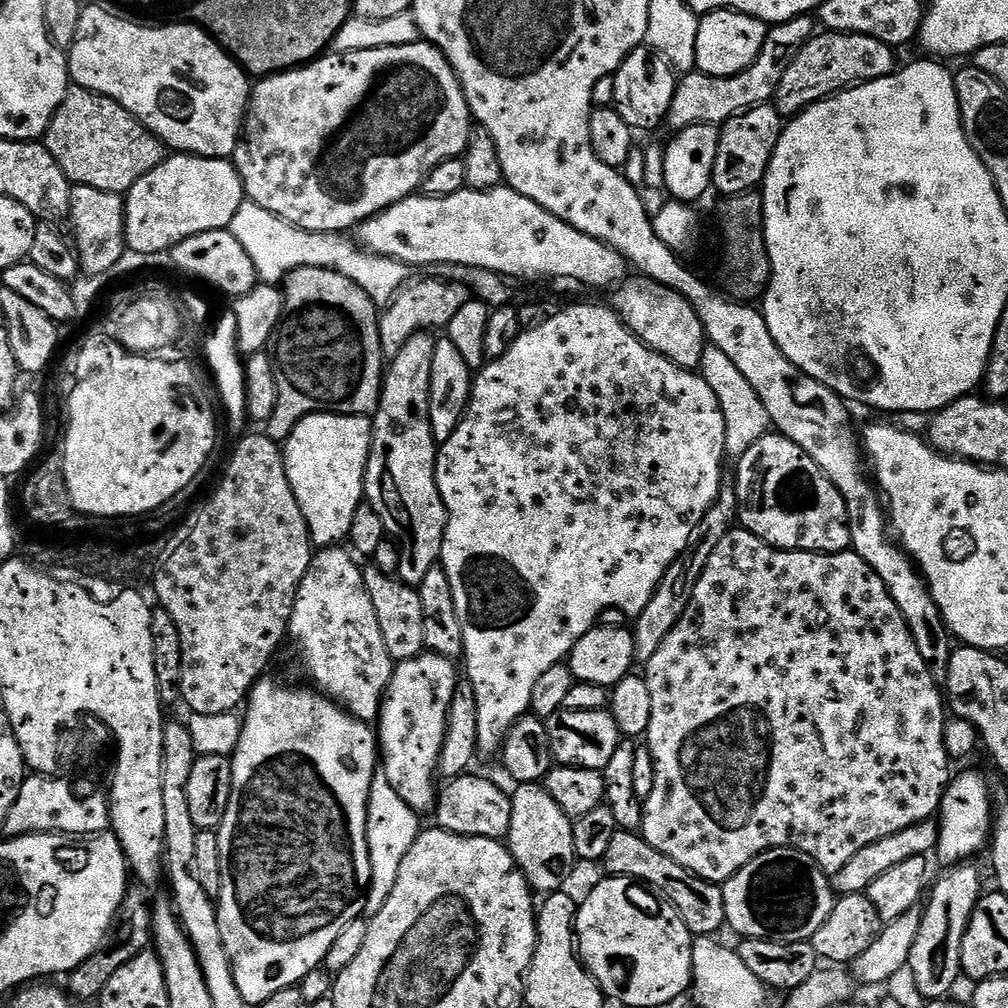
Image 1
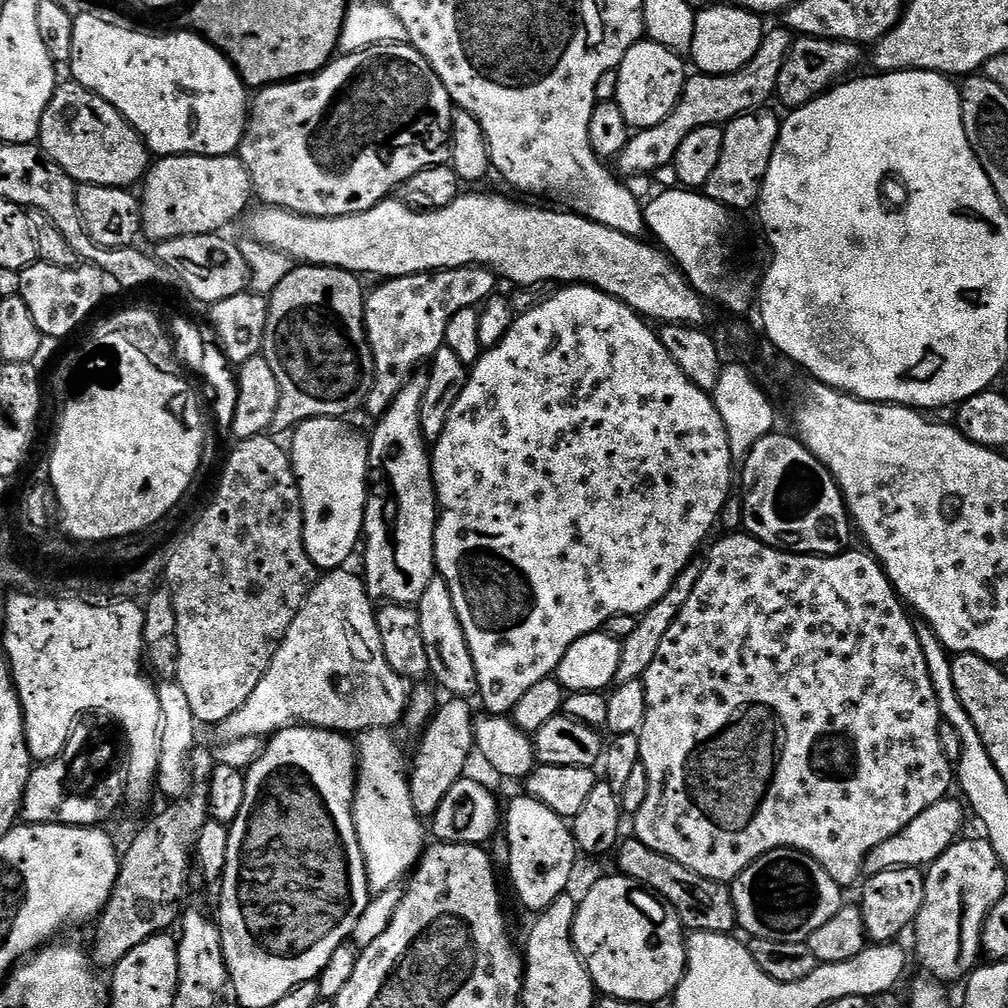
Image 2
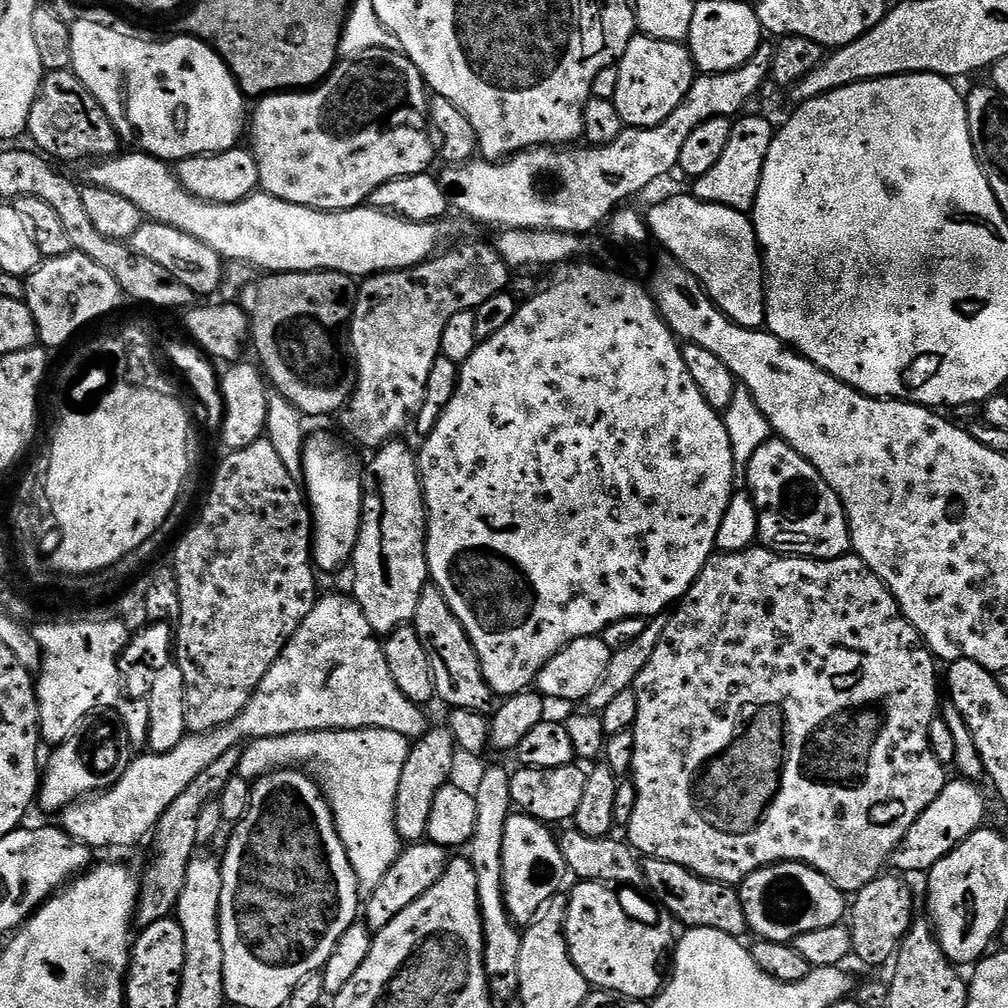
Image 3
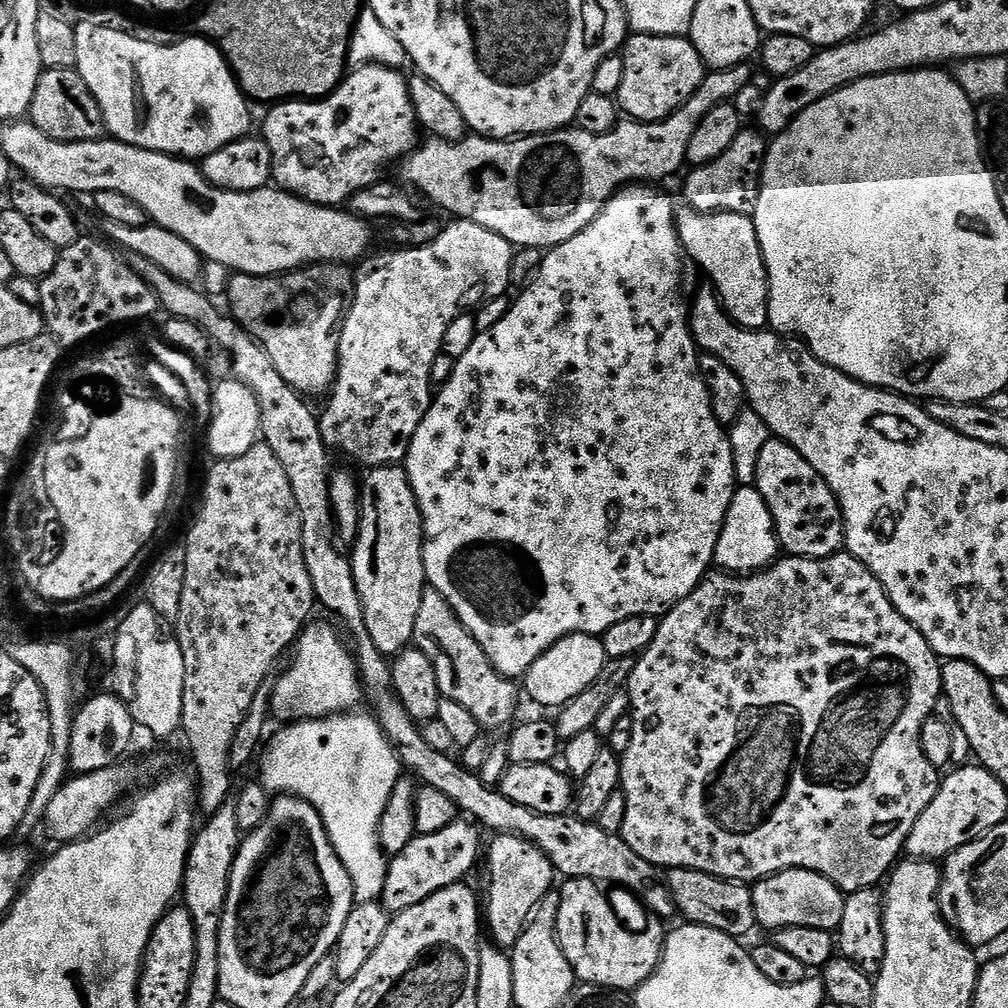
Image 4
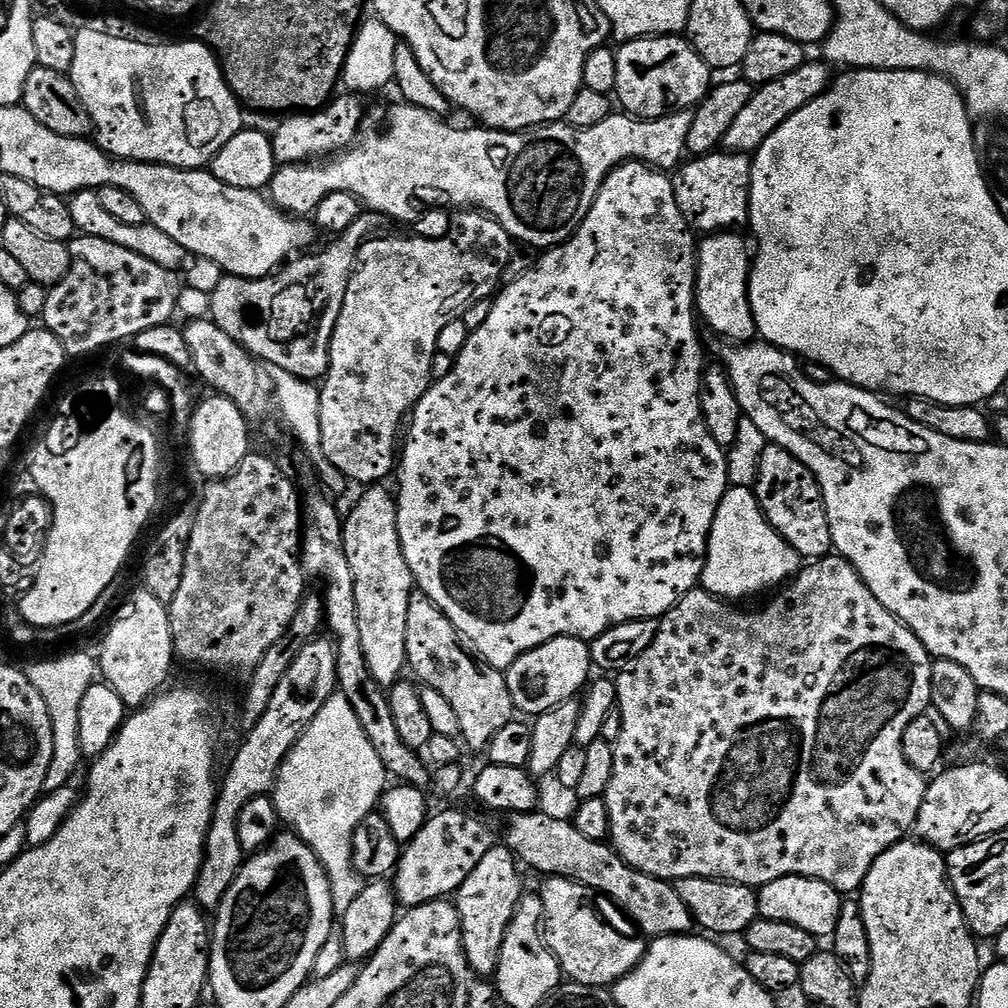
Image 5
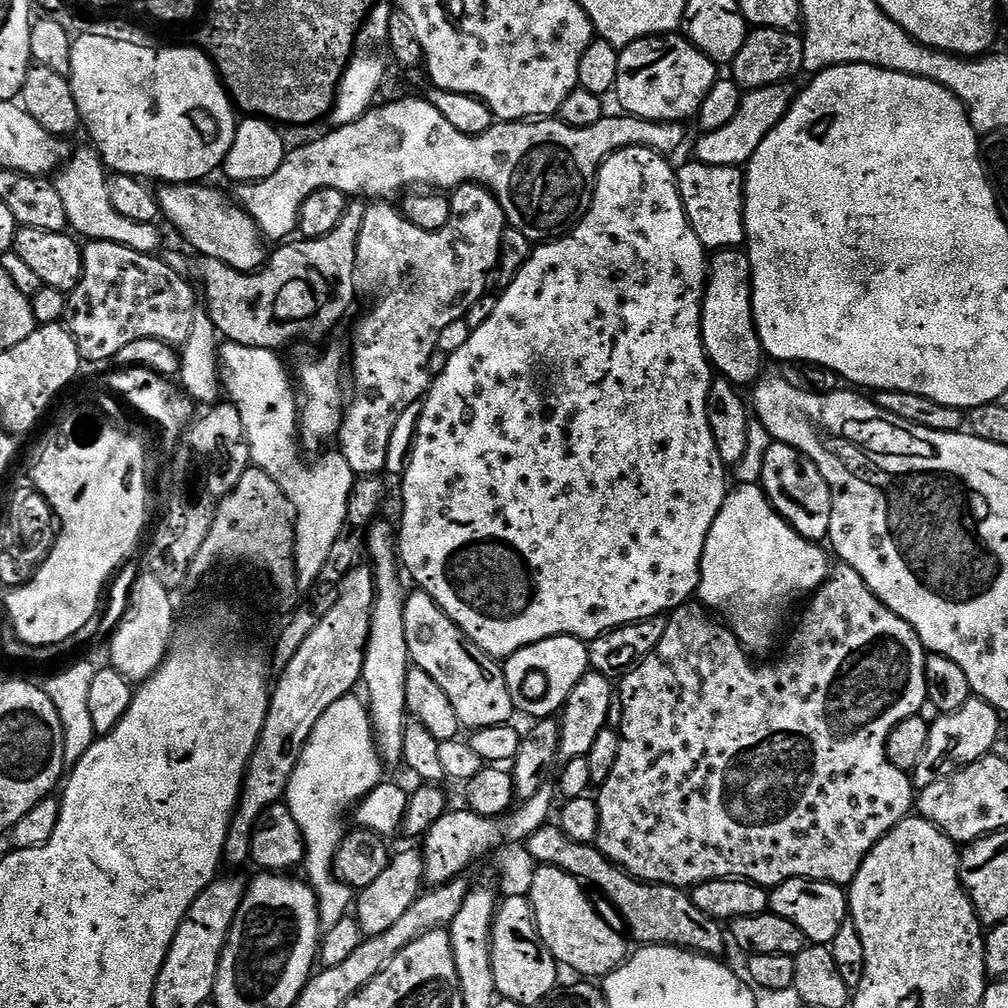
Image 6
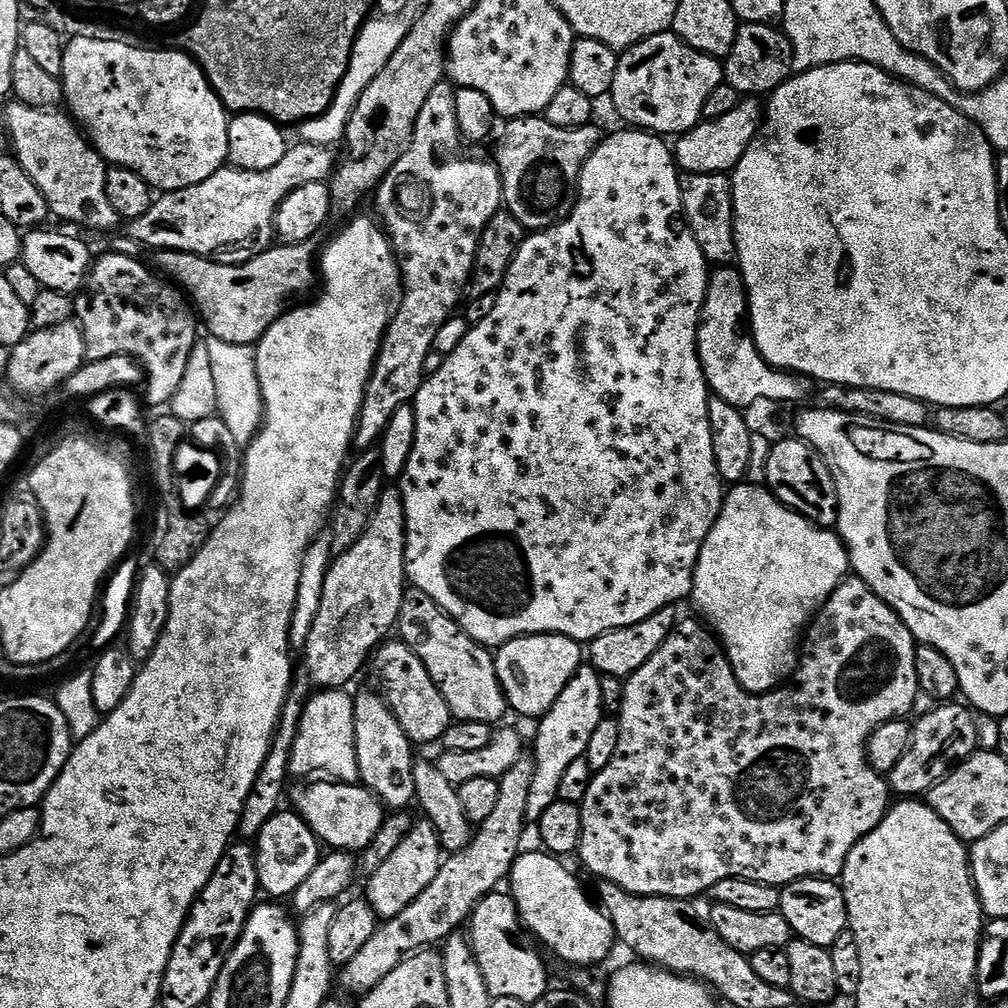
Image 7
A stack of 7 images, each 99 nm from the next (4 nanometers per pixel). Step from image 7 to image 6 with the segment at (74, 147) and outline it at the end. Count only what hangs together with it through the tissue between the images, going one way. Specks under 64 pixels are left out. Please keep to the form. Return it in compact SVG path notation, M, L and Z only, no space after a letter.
M88 148L78 149L65 164L63 161L54 180L56 190L62 198L62 206L66 208L68 228L85 241L105 240L121 244L130 250L149 254L159 253L159 227L156 224L139 224L130 218L122 218L122 214L118 214L114 206L110 206L106 165L99 152Z

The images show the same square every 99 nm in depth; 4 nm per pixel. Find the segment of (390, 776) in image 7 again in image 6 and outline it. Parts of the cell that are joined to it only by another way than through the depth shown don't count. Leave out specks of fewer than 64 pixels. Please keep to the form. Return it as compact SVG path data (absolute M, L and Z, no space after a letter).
M373 523L366 532L366 552L372 561L370 567L376 578L376 604L372 608L372 621L370 622L370 634L366 637L364 645L364 674L362 688L368 691L366 703L368 714L372 718L372 734L376 737L376 750L380 753L381 761L385 765L399 765L403 761L402 738L404 737L404 725L409 719L410 713L406 702L406 678L410 667L410 657L406 646L406 626L404 625L404 598L406 587L400 581L402 565L398 559L398 544L394 539L394 528L388 524Z

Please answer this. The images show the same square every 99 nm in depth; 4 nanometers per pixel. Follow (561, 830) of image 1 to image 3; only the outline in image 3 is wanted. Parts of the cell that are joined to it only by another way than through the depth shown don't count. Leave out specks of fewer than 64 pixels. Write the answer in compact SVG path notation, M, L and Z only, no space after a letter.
M513 814L506 822L502 866L506 906L512 916L513 924L517 926L532 924L538 910L542 910L546 902L550 902L550 898L561 895L563 888L560 887L563 886L564 879L569 879L570 876L557 833L541 820L523 814Z

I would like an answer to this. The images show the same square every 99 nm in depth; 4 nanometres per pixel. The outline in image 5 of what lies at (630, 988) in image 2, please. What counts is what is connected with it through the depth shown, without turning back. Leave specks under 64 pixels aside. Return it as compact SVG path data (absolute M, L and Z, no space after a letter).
M554 876L543 881L544 914L542 928L552 953L560 964L561 973L569 981L577 984L595 984L597 986L612 986L621 980L627 972L632 972L639 966L640 959L646 951L646 940L635 923L626 915L624 909L616 907L611 900L601 899L601 904L596 904L597 897L593 889L579 880L567 876Z

